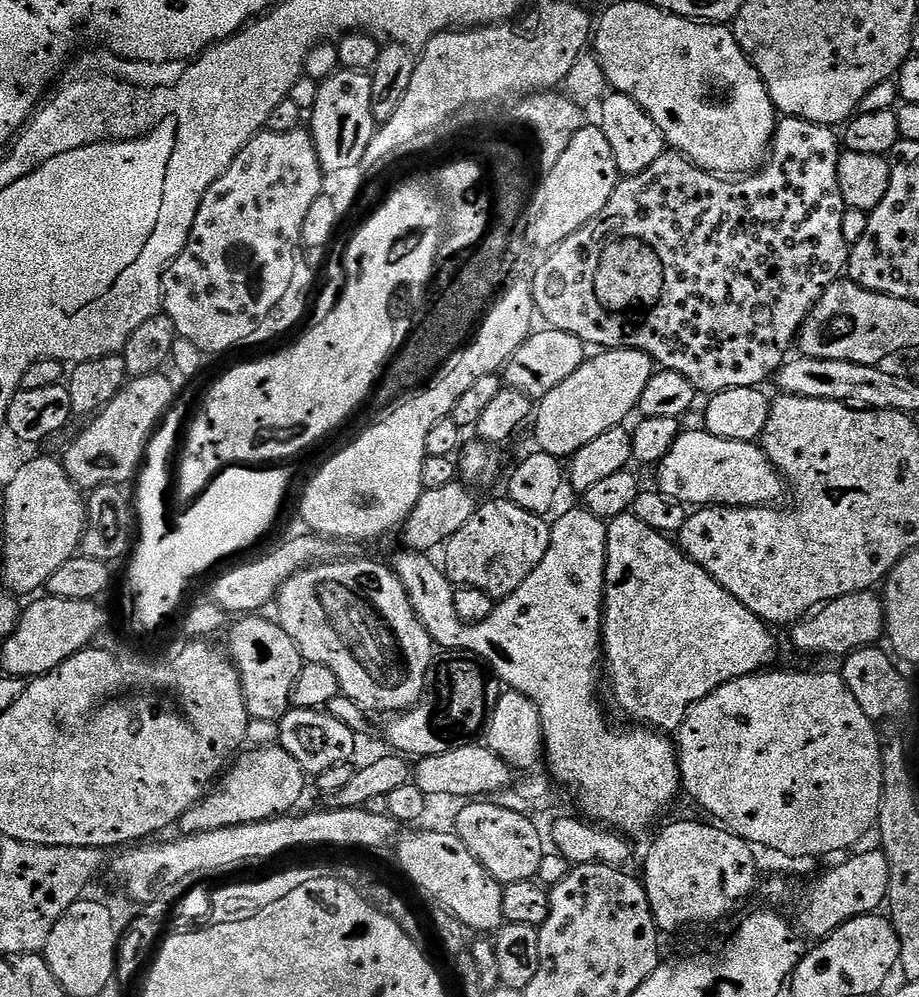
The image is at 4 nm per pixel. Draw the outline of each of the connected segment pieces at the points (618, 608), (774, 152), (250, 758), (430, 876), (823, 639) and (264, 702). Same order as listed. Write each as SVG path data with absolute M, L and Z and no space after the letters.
M625 514L607 521L608 526L608 557L606 558L606 574L604 575L604 660L606 661L606 680L612 683L612 696L616 704L629 716L629 721L640 726L655 728L665 734L675 733L682 726L686 714L698 701L706 698L714 690L718 690L726 682L737 680L743 676L754 676L773 667L776 660L776 636L771 627L756 617L734 594L730 594L702 566L698 566L680 548L679 543L672 544L667 535L658 530L650 530L646 522L638 522L638 518L631 514Z
M785 116L776 125L776 133L772 135L772 147L759 169L751 174L741 175L739 178L725 178L715 172L708 172L705 168L698 167L692 161L687 160L682 153L675 150L665 150L658 158L658 162L653 162L649 168L642 170L636 176L623 177L617 183L614 194L610 194L610 202L606 202L606 206L602 206L602 210L591 220L586 222L586 226L582 226L574 234L570 234L570 238L563 240L561 244L556 245L547 253L548 256L544 260L544 265L533 274L530 279L530 287L532 289L532 297L536 303L536 310L539 319L543 321L547 327L557 328L558 330L566 330L566 334L574 334L578 339L583 340L585 345L592 346L597 344L597 349L611 350L613 348L633 348L639 352L645 352L647 356L651 356L653 361L661 369L669 372L677 372L682 374L682 378L686 378L693 384L700 394L711 394L721 392L722 390L738 390L739 388L759 388L767 385L775 377L776 373L789 359L788 351L794 348L794 341L799 337L800 327L804 325L804 319L812 313L812 307L822 298L822 294L826 291L834 281L841 279L845 275L848 266L848 253L850 245L846 242L846 238L842 238L842 214L844 213L844 199L842 198L842 190L838 186L838 162L842 151L842 140L839 135L836 136L831 127L827 124L815 124L814 122L806 122L802 118L794 118L793 116Z
M280 745L247 749L233 761L207 796L182 816L177 829L183 836L196 836L199 832L256 824L287 815L301 800L306 790L306 779L304 768Z
M417 830L409 836L401 835L396 848L396 860L408 880L421 888L439 907L454 915L468 930L476 934L495 934L504 927L504 885L498 883L470 854L466 842L456 836L455 831L436 833Z
M875 591L846 594L837 600L829 600L815 614L791 625L792 644L800 652L825 652L828 656L847 658L860 648L870 648L881 643L886 632L884 602Z
M248 614L237 619L240 621L231 625L228 648L244 681L244 701L249 717L279 722L292 707L294 684L298 682L298 674L302 674L306 661L294 638L286 634L284 627L275 619L263 620L262 617L260 614Z

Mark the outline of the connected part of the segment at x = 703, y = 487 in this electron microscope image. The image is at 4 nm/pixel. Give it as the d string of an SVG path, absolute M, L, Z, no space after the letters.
M681 431L670 446L670 454L655 469L659 491L685 506L723 506L726 508L759 508L776 506L786 492L786 481L780 475L763 447L756 442L738 442L718 438L706 431Z

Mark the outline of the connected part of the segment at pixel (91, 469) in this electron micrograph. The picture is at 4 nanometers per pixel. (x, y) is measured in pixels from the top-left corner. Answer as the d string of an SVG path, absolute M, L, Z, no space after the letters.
M163 371L131 377L122 391L116 395L101 412L96 413L92 424L62 455L62 463L70 479L81 490L95 490L104 484L127 485L127 480L135 481L146 459L150 437L169 412L173 411L176 388Z

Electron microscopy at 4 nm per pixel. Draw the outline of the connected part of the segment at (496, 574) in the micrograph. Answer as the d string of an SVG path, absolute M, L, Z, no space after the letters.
M507 498L492 500L489 504L481 503L470 520L443 545L443 571L448 573L448 578L453 585L482 590L493 598L509 596L511 592L518 590L518 586L522 586L522 582L526 582L526 578L530 578L530 574L538 566L538 562L542 562L542 558L550 546L551 533L549 521L545 517L522 510L522 506L512 503Z

